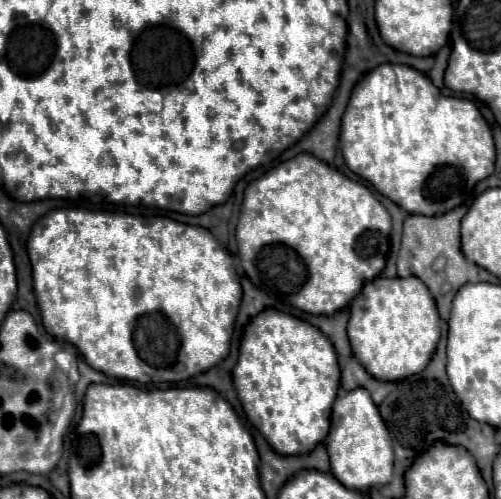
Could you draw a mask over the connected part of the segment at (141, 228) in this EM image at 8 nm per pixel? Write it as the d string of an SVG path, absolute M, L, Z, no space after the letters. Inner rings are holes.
M73 208L73 210L53 210L45 214L43 218L39 218L31 230L27 246L29 246L31 266L33 266L33 288L37 294L37 304L41 310L41 320L43 320L45 330L55 338L61 338L73 344L91 368L117 380L131 380L131 382L141 382L141 384L181 382L201 372L207 372L209 368L213 368L215 364L227 358L233 324L239 312L242 288L239 284L239 276L233 268L231 254L213 238L209 230L181 224L165 216L143 218L143 216L131 216L131 214L107 214L107 212L93 212L85 208L83 210Z

